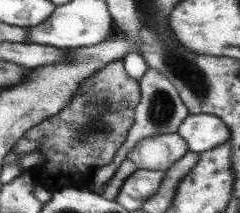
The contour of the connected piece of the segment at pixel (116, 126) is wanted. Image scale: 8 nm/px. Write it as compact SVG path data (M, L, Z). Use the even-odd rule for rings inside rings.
M120 61L109 62L79 81L68 103L57 112L57 115L43 120L23 133L22 138L36 142L34 151L42 155L41 166L32 170L36 184L46 186L50 191L58 191L62 188L79 189L90 183L94 170L109 164L117 149L125 142L129 128L133 125L134 108L139 99L138 82L124 71Z

